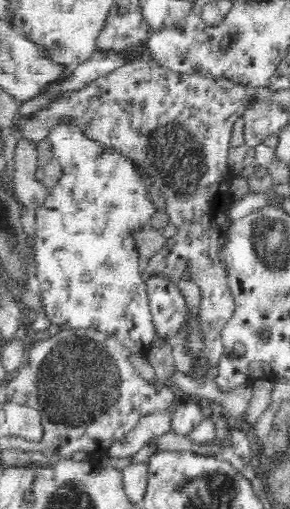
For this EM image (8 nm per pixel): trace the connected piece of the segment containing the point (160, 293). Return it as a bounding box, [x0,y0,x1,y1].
[146,278,189,340]

